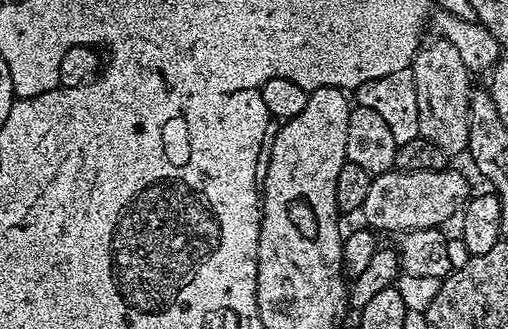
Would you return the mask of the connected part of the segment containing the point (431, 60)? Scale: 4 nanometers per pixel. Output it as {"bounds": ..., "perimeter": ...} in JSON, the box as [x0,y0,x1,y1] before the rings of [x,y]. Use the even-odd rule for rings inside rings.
{"bounds":[412,42,474,158],"perimeter":[[[447,42],[421,47],[412,61],[414,86],[417,90],[418,126],[423,139],[434,142],[449,157],[456,158],[468,146],[470,130],[470,98],[474,91],[468,68],[462,62],[462,54]]]}

